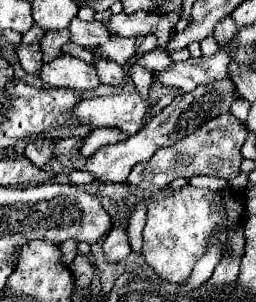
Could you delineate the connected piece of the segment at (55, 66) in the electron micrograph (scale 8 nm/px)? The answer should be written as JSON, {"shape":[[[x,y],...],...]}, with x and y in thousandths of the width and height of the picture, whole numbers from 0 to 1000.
{"shape":[[[230,182],[176,209],[152,235],[152,262],[191,288],[254,288],[285,301],[371,301],[395,281],[371,222],[277,182]]]}

